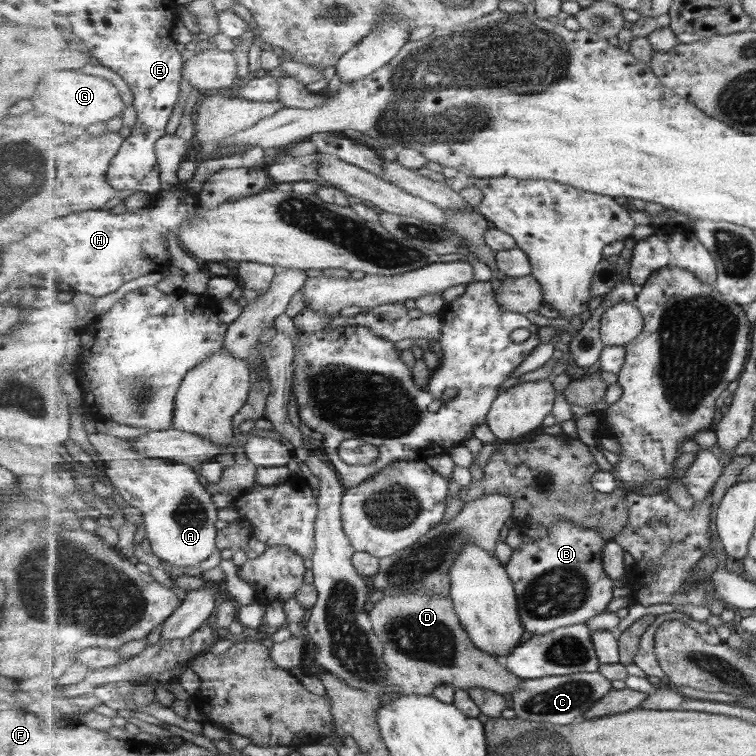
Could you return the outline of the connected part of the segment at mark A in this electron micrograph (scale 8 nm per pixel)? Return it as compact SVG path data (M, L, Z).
M91 434L91 444L96 448L98 459L105 464L105 474L112 481L113 486L127 503L143 511L143 524L150 548L160 561L173 566L174 574L179 573L183 568L199 567L205 562L215 550L217 550L217 506L213 504L211 496L213 493L208 487L203 486L199 480L199 474L193 470L193 466L163 460L158 457L145 456L134 448L134 441L131 439L115 438L109 434Z

